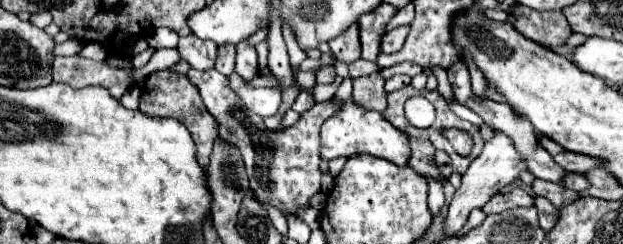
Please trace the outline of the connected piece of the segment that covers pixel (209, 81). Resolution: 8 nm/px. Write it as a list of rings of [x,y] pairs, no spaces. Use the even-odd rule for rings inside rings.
[[[189,69],[185,75],[201,93],[207,111],[213,115],[219,127],[219,135],[233,143],[245,161],[245,169],[251,181],[253,197],[259,203],[269,203],[281,213],[297,215],[301,207],[309,207],[309,199],[321,189],[319,171],[319,129],[323,121],[333,117],[341,109],[339,99],[315,103],[313,109],[303,113],[295,125],[285,131],[269,131],[259,115],[249,115],[241,99],[229,89],[229,81],[219,71],[197,71]]]

